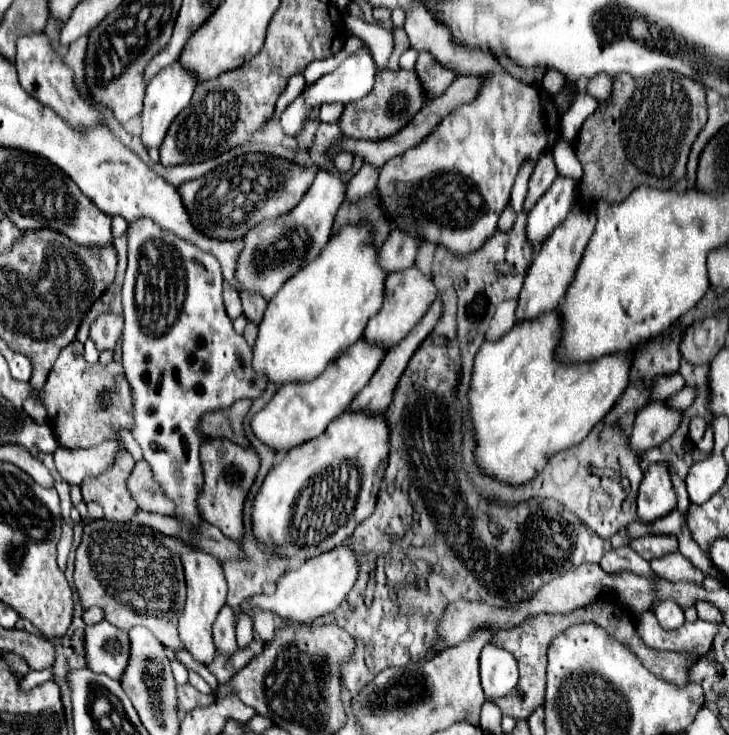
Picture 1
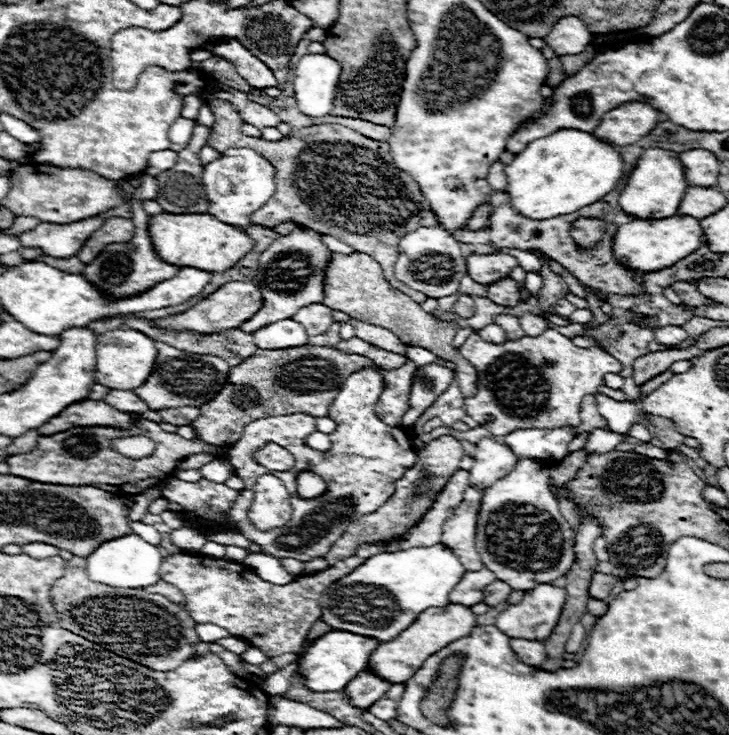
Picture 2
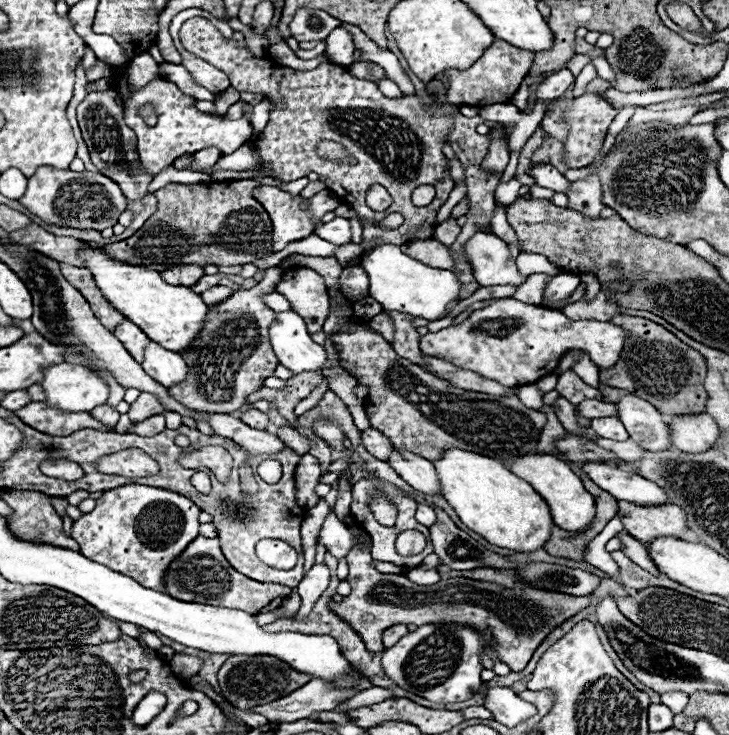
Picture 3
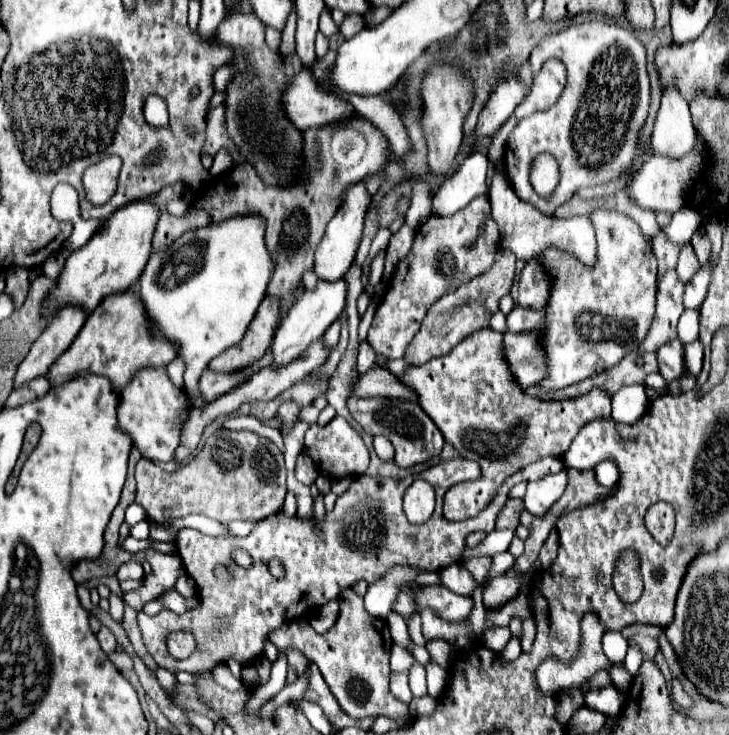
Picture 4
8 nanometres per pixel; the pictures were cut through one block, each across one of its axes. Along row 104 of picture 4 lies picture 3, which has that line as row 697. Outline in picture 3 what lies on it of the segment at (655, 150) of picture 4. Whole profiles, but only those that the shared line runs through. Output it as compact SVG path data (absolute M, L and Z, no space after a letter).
M666 692L666 694L662 694L662 702L664 702L664 706L672 708L674 714L680 714L688 704L688 694L684 694L684 692Z

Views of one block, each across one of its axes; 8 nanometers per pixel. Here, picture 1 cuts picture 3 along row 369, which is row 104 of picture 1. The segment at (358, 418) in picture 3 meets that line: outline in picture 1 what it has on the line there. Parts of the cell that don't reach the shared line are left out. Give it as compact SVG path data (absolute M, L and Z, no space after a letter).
M324 104L320 108L320 120L322 122L338 122L340 114L342 114L342 104Z

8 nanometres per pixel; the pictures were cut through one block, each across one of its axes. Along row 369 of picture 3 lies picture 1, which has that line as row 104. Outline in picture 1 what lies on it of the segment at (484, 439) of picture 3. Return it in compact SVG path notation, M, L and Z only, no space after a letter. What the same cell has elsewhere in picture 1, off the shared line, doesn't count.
M390 68L386 74L376 76L376 84L364 100L356 100L352 104L344 106L344 112L338 120L338 126L344 136L350 138L362 138L362 140L382 140L392 134L396 134L402 126L406 126L412 116L422 108L424 94L420 88L420 82L416 80L414 70L398 70L392 72Z

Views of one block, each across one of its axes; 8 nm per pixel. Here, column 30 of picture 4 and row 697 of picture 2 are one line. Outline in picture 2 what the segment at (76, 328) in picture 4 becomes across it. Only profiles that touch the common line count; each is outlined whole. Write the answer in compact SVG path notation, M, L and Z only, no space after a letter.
M364 670L364 672L360 672L360 676L356 676L356 680L352 680L352 684L348 684L348 688L344 688L344 694L350 698L352 706L368 708L380 696L384 696L384 692L388 692L390 686L392 686L390 682L380 680L372 672Z

